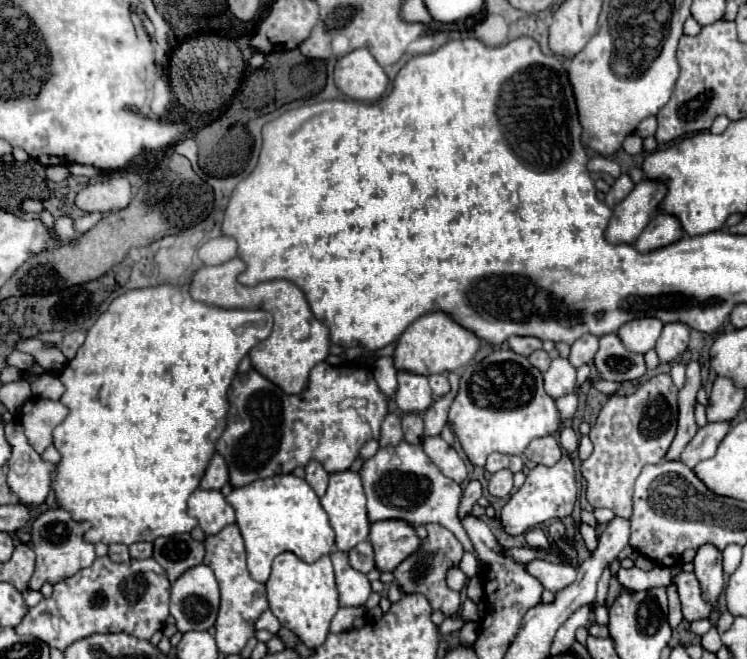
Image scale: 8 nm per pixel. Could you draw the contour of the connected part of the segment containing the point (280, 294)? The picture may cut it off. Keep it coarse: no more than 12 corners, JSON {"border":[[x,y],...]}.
{"border":[[197,270],[193,300],[273,314],[253,368],[287,394],[329,356],[329,330],[287,280],[243,286]]}

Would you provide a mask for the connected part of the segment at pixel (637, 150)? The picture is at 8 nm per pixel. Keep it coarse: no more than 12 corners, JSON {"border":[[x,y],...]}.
{"border":[[631,134],[623,142],[627,154],[643,152],[643,138]]}

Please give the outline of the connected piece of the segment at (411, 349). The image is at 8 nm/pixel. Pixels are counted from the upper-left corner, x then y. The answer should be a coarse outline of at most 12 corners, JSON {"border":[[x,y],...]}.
{"border":[[445,312],[399,338],[397,370],[431,376],[467,366],[481,340]]}

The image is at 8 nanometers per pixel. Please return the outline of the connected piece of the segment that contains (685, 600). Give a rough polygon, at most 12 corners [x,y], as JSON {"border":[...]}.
{"border":[[693,572],[677,576],[687,622],[711,618],[715,606],[703,598]]}

